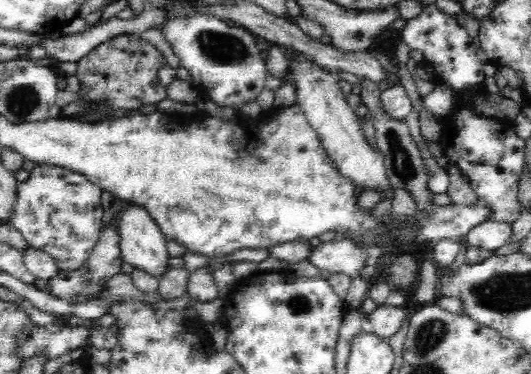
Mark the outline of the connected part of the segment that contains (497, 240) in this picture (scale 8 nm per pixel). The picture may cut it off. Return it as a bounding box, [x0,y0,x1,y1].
[465,221,512,252]

